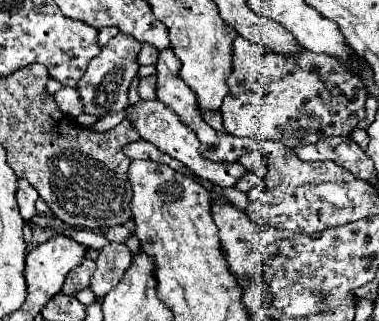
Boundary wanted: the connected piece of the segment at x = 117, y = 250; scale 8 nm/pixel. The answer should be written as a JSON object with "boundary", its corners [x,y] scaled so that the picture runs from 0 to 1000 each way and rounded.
{"boundary":[[[288,757],[261,776],[256,838],[240,857],[240,900],[256,925],[277,925],[346,826],[346,782],[330,757]]]}

